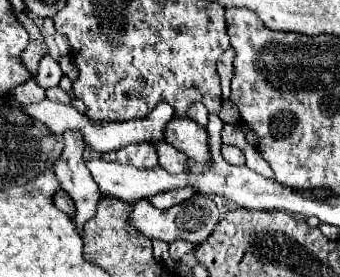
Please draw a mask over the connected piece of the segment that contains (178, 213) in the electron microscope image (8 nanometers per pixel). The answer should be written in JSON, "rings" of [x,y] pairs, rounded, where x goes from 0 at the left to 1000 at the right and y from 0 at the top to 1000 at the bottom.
{"rings":[[[574,704],[544,733],[509,740],[503,755],[485,755],[485,762],[456,755],[432,718],[409,718],[403,733],[391,733],[391,755],[379,769],[379,812],[397,819],[397,834],[426,848],[432,863],[474,863],[485,877],[503,877],[521,863],[562,870],[568,884],[597,877],[621,848],[638,805],[644,805],[644,762],[615,704]]]}

